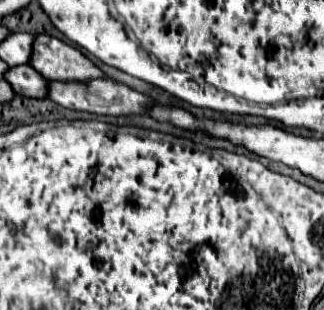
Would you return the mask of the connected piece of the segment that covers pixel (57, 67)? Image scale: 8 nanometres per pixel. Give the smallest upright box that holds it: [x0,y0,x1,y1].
[29,35,105,81]

